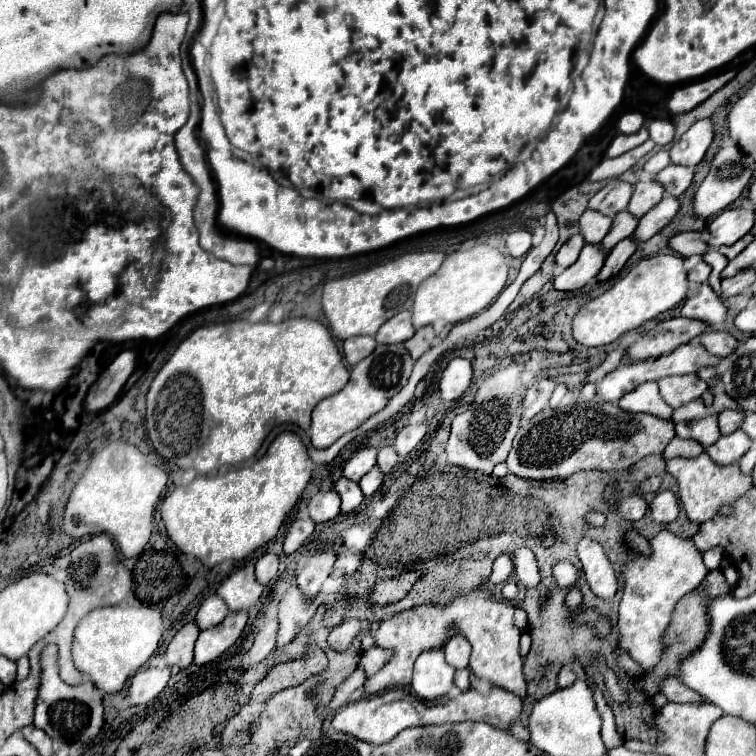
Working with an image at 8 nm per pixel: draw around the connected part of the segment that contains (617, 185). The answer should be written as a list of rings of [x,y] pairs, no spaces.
[[[612,179],[606,187],[602,187],[588,203],[588,209],[594,209],[598,213],[604,213],[608,217],[614,217],[616,213],[624,211],[628,207],[628,201],[632,197],[632,185]]]

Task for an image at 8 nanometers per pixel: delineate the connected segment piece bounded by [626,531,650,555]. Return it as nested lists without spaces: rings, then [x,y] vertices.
[[[630,531],[626,539],[628,539],[628,543],[630,543],[630,547],[632,547],[632,549],[636,549],[636,551],[640,551],[640,553],[644,553],[644,555],[650,555],[650,545],[648,545],[648,539],[640,537],[636,531]]]

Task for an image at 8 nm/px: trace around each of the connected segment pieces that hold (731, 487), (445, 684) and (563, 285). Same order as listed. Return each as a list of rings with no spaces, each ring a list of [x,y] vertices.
[[[706,451],[692,459],[674,457],[666,463],[666,471],[678,479],[679,501],[686,511],[687,517],[697,524],[712,519],[724,503],[736,501],[752,487],[752,479],[740,471],[738,463],[732,463],[732,467],[720,467],[718,463],[712,463],[712,459],[708,457]]]
[[[430,649],[418,655],[412,689],[422,699],[436,699],[454,689],[454,667],[446,663],[442,649]]]
[[[586,245],[580,251],[578,261],[554,277],[552,281],[554,289],[556,291],[582,289],[588,281],[592,281],[598,275],[598,271],[604,265],[604,259],[606,259],[606,253],[598,245]]]

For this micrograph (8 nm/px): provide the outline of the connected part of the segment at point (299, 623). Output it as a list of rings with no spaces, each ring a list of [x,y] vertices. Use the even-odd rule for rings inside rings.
[[[292,585],[278,605],[278,645],[276,647],[288,645],[298,635],[298,631],[312,619],[312,615],[322,603],[328,603],[328,595],[320,593],[318,597],[312,599],[312,603],[308,603],[304,595],[298,591],[298,587]]]

